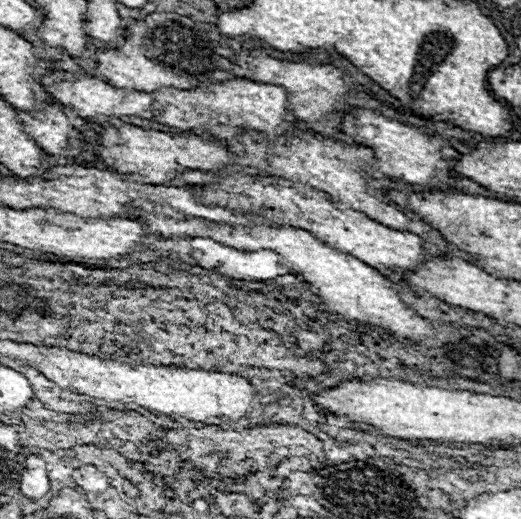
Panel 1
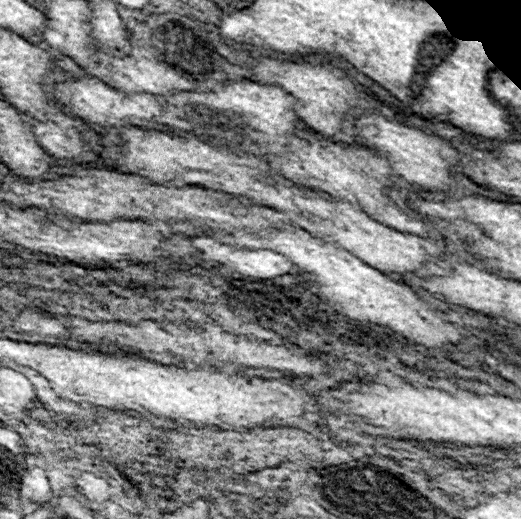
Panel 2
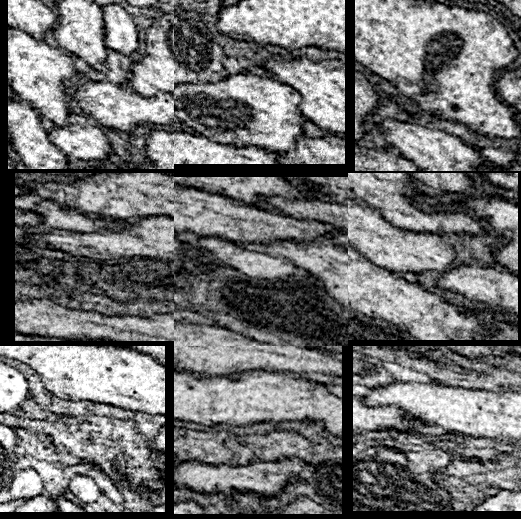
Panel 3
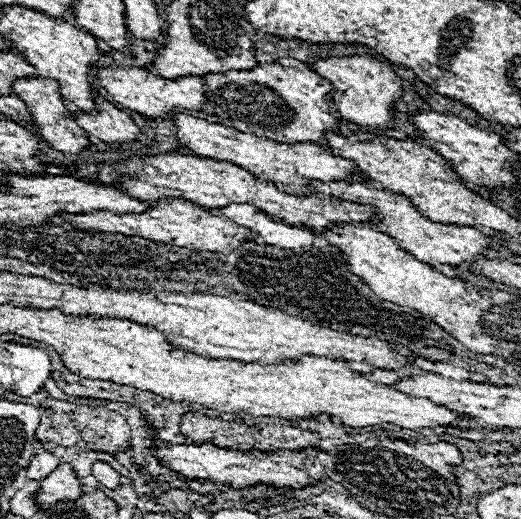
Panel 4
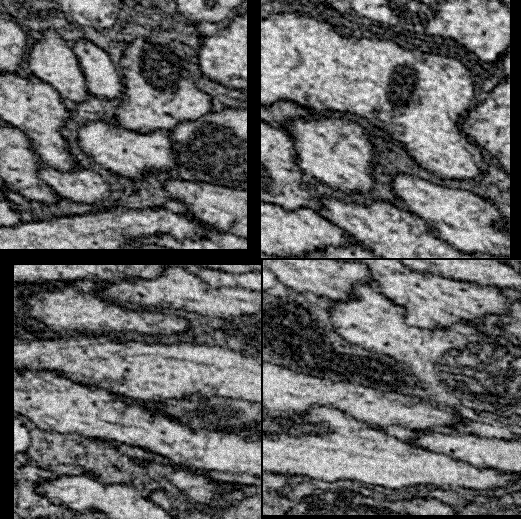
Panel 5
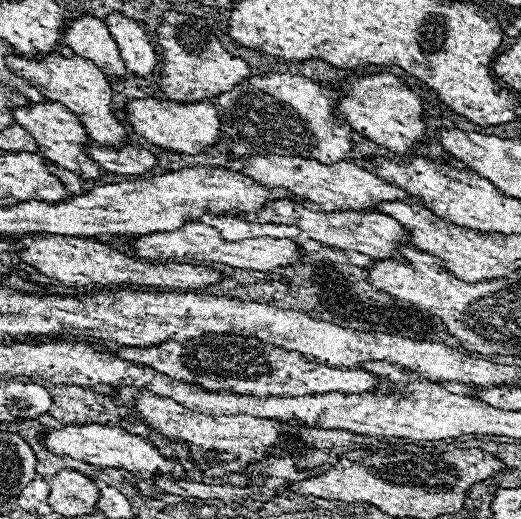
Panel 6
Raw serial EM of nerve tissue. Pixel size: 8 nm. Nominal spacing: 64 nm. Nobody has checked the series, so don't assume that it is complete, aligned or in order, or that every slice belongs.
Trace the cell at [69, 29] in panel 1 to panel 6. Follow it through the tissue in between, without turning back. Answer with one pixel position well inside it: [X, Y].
[88, 37]

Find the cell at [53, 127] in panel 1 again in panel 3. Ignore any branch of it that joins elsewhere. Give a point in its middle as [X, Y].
[78, 139]

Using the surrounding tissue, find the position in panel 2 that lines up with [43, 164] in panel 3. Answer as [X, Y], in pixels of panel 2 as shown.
[36, 168]

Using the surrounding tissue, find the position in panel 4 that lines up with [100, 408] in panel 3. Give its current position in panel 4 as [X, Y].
[120, 387]

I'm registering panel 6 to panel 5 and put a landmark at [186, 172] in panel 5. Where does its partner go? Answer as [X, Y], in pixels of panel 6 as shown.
[221, 136]

